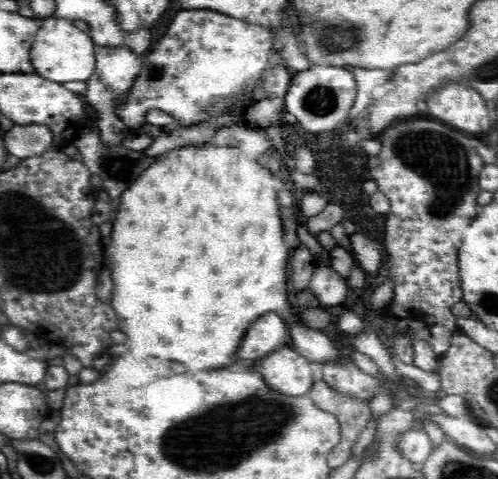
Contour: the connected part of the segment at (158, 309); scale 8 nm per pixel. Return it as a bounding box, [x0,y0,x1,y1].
[107,141,341,369]

